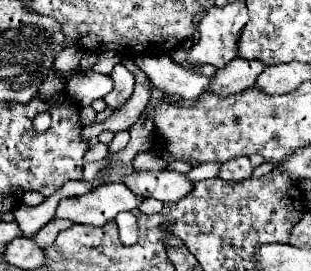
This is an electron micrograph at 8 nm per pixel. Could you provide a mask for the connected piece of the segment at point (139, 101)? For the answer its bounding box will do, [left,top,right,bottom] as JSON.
[81,59,151,140]

